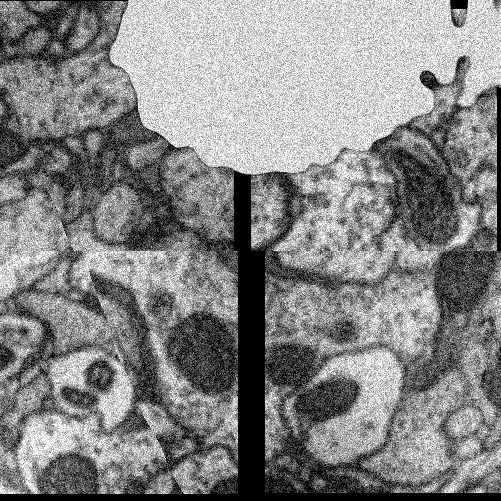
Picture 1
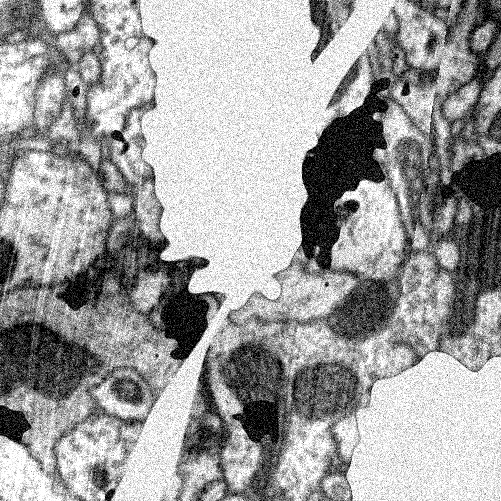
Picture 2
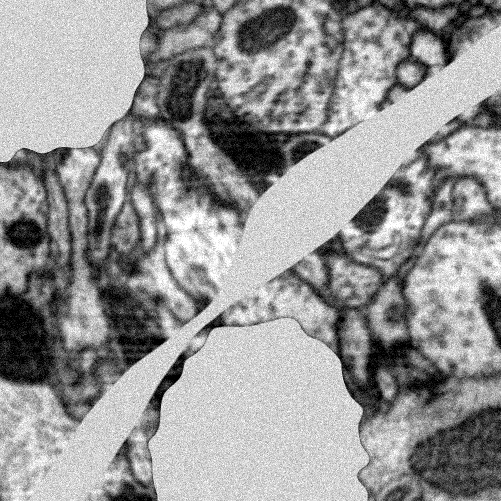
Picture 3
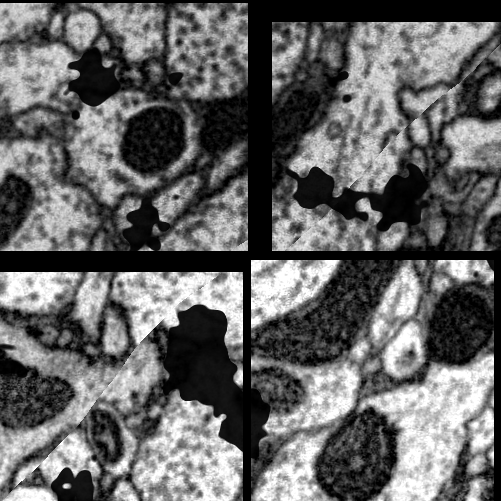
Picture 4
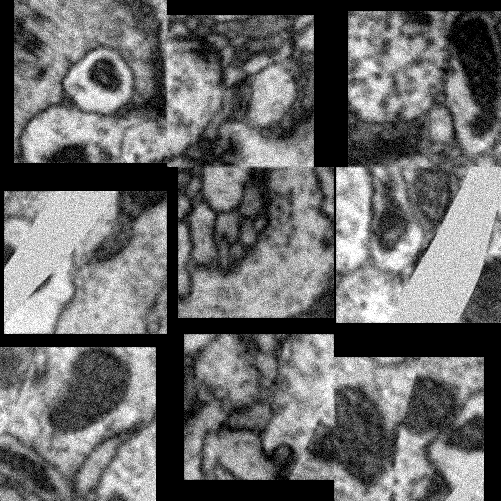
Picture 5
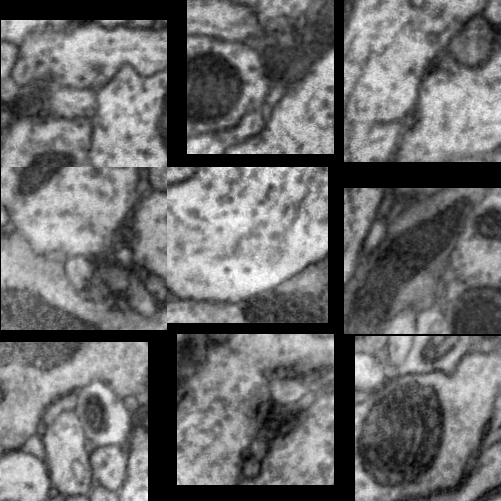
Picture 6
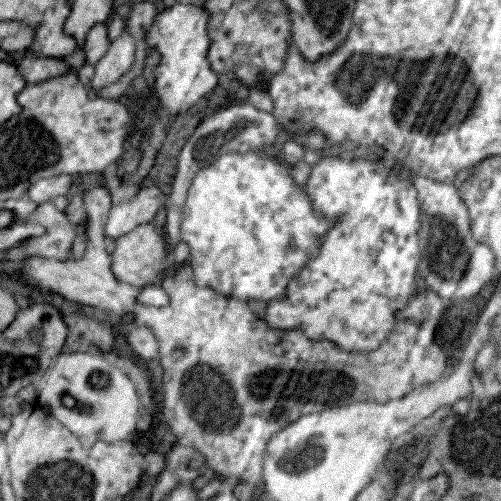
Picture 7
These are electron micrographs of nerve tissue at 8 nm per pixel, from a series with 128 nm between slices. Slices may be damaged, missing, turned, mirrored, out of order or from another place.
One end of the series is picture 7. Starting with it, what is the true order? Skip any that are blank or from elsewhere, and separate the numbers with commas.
7, 1, 5, 2, 3, 4, 6

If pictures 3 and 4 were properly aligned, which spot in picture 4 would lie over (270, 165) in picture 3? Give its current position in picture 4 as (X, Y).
(192, 150)

